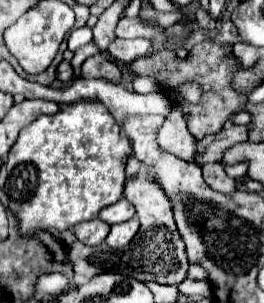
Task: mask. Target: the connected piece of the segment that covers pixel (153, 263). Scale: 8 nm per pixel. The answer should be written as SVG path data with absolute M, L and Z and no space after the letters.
M137 175L133 179L127 179L125 197L135 205L137 219L141 221L141 229L137 231L135 239L119 253L117 251L113 253L107 243L101 243L97 247L87 247L79 241L71 243L67 251L69 251L73 271L77 275L83 275L85 279L97 277L101 273L119 273L119 275L133 277L143 283L155 281L161 285L179 285L183 279L187 279L189 261L187 261L185 245L171 217L171 205L167 197L163 197L163 191L159 191L159 185L155 185L151 177L147 175Z

